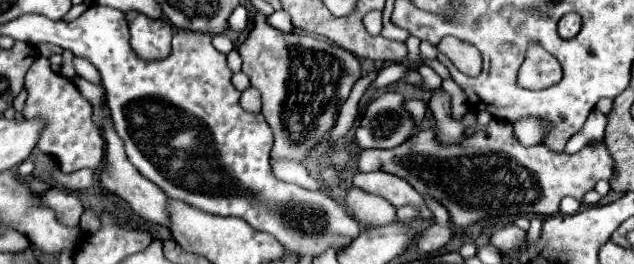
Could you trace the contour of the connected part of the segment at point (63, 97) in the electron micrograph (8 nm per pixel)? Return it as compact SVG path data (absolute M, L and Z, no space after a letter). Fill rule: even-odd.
M38 57L26 73L26 91L28 91L28 99L22 115L26 119L44 121L44 129L40 131L40 139L36 147L42 153L52 155L58 161L62 173L74 173L84 167L98 169L104 159L102 131L92 123L90 119L92 107L80 95L76 85L70 79L54 73L46 57Z

